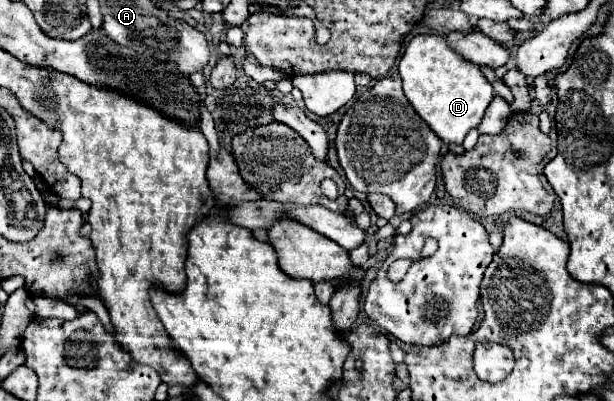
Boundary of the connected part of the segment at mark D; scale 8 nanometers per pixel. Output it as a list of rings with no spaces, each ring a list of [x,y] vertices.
[[[415,35],[399,61],[399,75],[403,79],[405,97],[443,143],[461,145],[465,135],[481,123],[493,99],[491,83],[483,77],[479,67],[453,53],[439,35]]]

